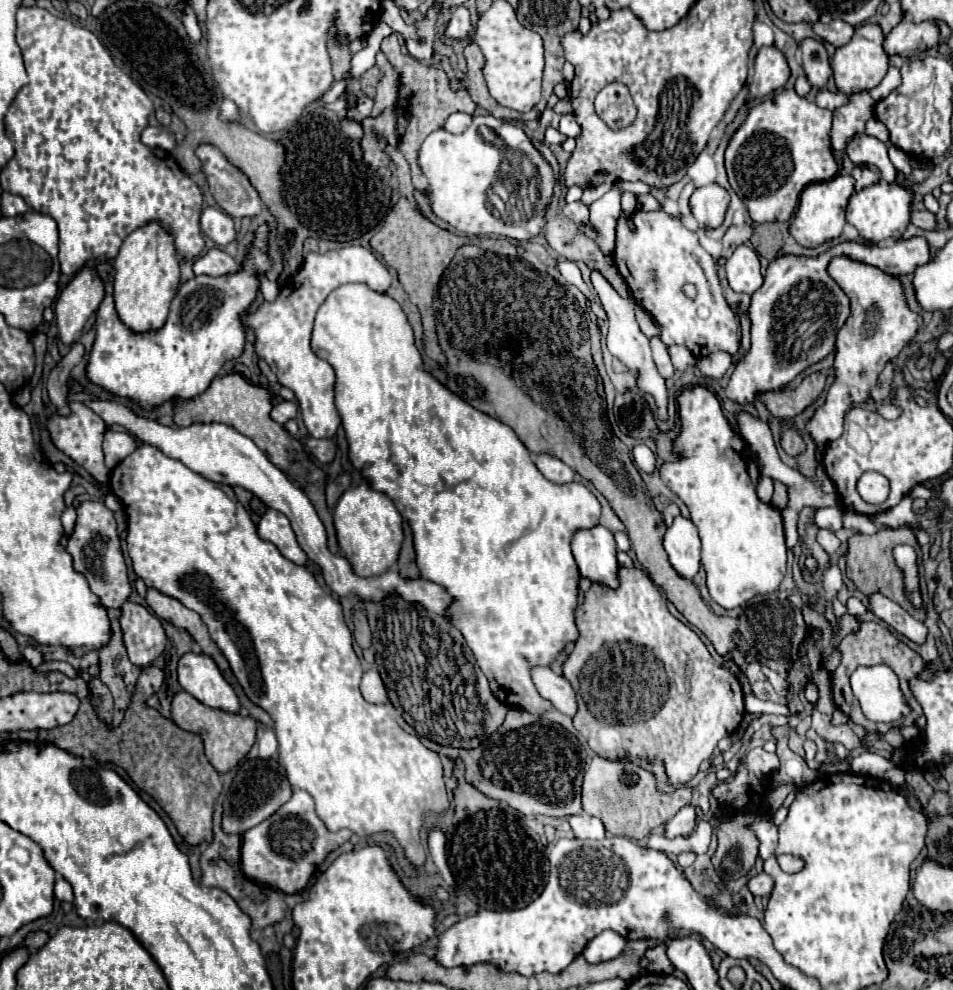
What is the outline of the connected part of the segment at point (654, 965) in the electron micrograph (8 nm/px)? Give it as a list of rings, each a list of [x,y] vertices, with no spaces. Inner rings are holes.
[[[650,946],[648,952],[646,952],[646,958],[650,960],[650,966],[648,966],[648,972],[654,972],[654,974],[670,974],[674,970],[674,966],[670,964],[666,952],[662,950],[662,946]]]

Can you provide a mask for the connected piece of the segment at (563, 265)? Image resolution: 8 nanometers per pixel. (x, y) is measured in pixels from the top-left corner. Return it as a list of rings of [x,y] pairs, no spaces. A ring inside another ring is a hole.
[[[560,262],[560,264],[558,264],[558,270],[562,272],[562,276],[564,276],[568,282],[576,284],[580,290],[586,286],[584,280],[582,280],[582,276],[580,276],[580,270],[578,270],[578,266],[576,266],[574,262]]]

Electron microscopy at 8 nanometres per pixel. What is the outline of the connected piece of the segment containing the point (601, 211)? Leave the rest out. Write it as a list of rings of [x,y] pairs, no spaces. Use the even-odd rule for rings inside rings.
[[[614,184],[602,198],[592,202],[590,222],[598,230],[598,234],[582,224],[582,230],[602,248],[606,256],[610,256],[614,250],[614,230],[616,230],[616,220],[620,216],[620,196],[622,196],[620,188],[618,184]]]

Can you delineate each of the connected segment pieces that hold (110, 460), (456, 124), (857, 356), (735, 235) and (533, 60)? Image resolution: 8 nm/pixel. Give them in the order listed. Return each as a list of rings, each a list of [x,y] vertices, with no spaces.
[[[108,430],[104,436],[104,456],[106,456],[106,466],[114,468],[120,460],[130,456],[138,448],[138,442],[132,434],[128,432],[116,432]]]
[[[454,112],[454,114],[446,120],[444,128],[446,128],[448,132],[460,134],[460,132],[464,132],[464,128],[468,128],[468,124],[472,124],[472,116],[470,116],[470,114],[464,114],[464,112]]]
[[[836,256],[828,264],[828,274],[850,298],[850,316],[836,336],[834,350],[834,384],[826,392],[826,400],[816,408],[808,420],[804,433],[809,435],[818,447],[836,440],[844,430],[844,416],[848,406],[864,404],[870,400],[870,390],[878,386],[878,376],[886,362],[900,356],[914,340],[922,326],[922,316],[908,306],[904,284],[898,276],[888,276],[880,268],[848,260],[848,256]]]
[[[742,224],[742,226],[730,226],[722,238],[722,258],[730,258],[732,252],[740,246],[746,244],[752,236],[752,226]]]
[[[492,2],[492,6],[478,18],[476,26],[472,26],[470,14],[464,6],[454,8],[446,36],[474,40],[480,46],[486,60],[484,78],[492,98],[498,104],[518,112],[528,112],[540,100],[540,82],[544,68],[542,38],[516,20],[516,12],[508,2]]]

